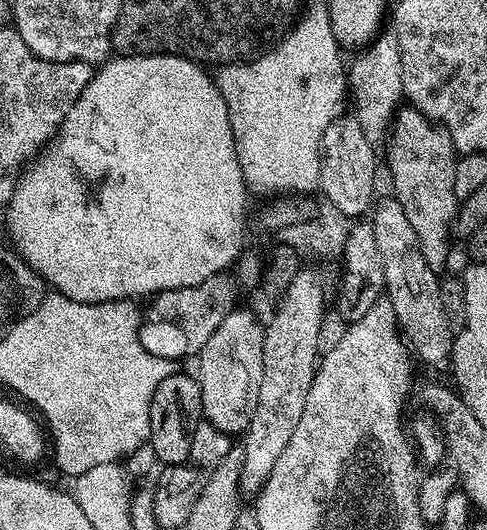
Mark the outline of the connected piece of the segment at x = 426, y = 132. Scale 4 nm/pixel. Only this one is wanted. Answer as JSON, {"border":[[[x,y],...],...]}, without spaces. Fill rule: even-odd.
{"border":[[[403,106],[391,121],[386,148],[387,168],[391,171],[391,184],[395,187],[393,197],[405,210],[409,225],[413,226],[419,239],[425,261],[436,273],[442,273],[451,256],[455,214],[461,203],[453,190],[457,153],[451,136],[442,124],[429,119],[416,108]]]}

